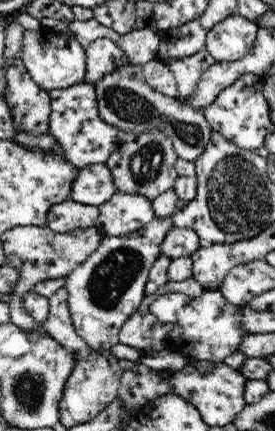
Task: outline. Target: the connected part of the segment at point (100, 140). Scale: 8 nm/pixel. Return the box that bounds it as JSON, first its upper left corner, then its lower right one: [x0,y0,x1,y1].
[49,82,118,170]

